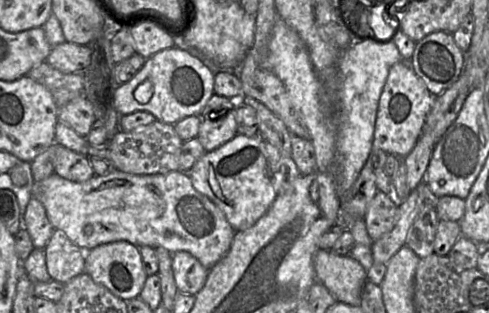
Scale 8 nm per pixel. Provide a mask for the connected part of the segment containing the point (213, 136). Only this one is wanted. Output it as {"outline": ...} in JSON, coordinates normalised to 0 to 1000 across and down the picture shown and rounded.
{"outline":[[[481,351],[409,383],[403,444],[419,486],[436,482],[485,431]]]}

